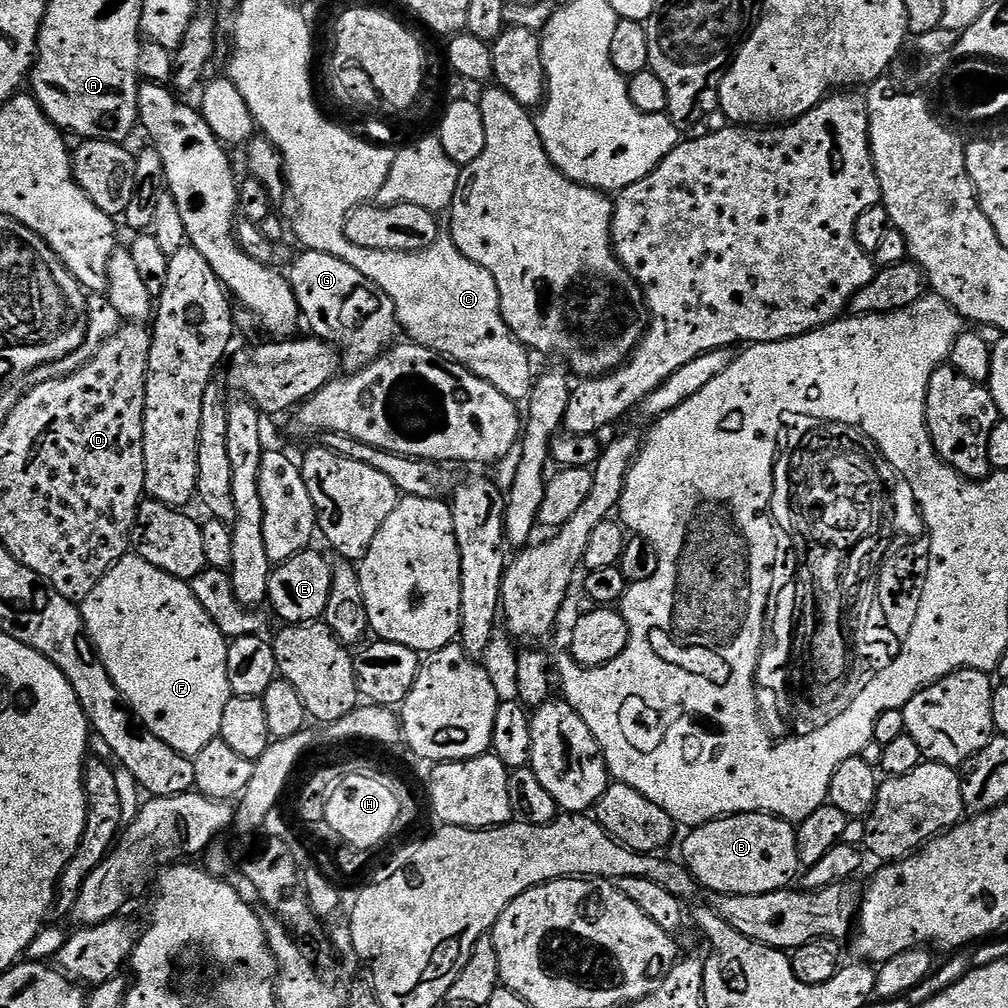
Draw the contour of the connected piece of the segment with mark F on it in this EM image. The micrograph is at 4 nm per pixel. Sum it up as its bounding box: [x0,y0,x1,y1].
[82,554,233,758]

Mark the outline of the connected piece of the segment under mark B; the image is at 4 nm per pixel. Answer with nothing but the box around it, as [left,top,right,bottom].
[682,812,801,896]

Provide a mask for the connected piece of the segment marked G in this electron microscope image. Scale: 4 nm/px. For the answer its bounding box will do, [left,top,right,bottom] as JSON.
[286,250,398,373]

